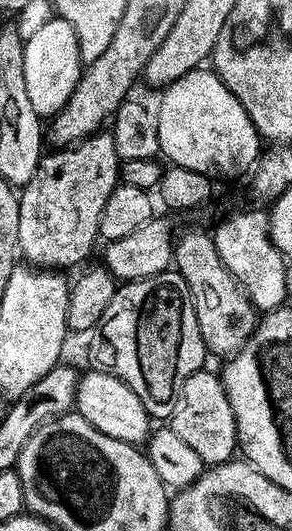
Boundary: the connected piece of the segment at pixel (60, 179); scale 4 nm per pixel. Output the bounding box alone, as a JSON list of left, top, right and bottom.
[17,132,120,272]

